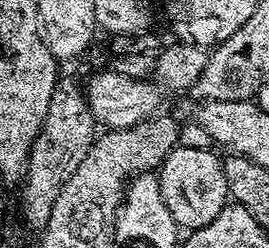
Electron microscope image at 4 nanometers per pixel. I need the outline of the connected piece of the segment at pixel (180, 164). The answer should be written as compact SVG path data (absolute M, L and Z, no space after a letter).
M177 146L163 158L163 164L157 168L161 197L165 197L165 206L168 207L169 213L173 213L173 221L177 221L180 228L194 229L209 225L209 221L213 221L213 217L217 217L217 213L221 213L221 209L226 207L229 202L227 182L223 172L223 159L215 154L214 150L206 151L205 149Z

